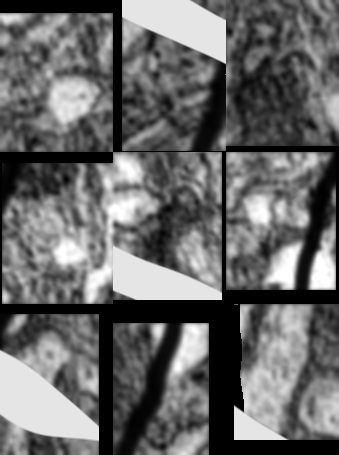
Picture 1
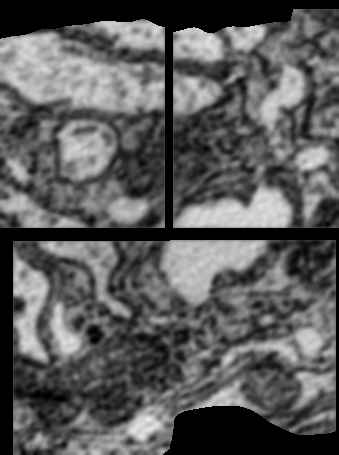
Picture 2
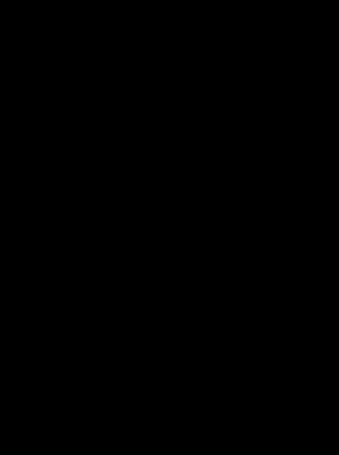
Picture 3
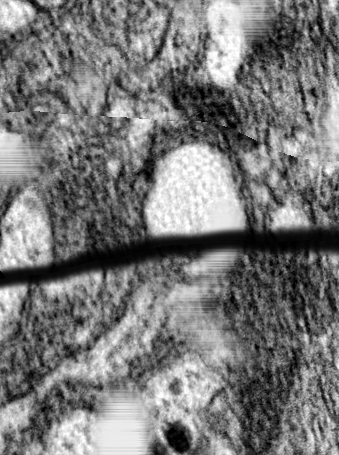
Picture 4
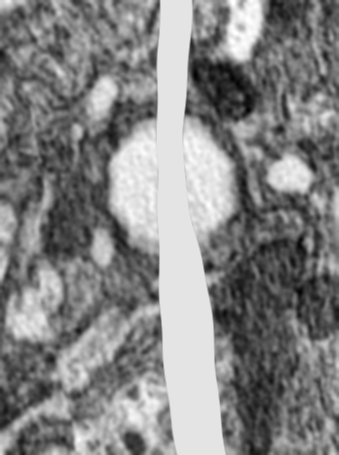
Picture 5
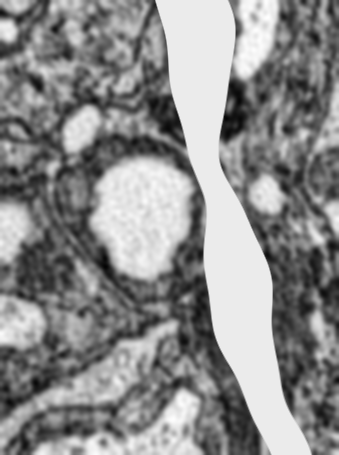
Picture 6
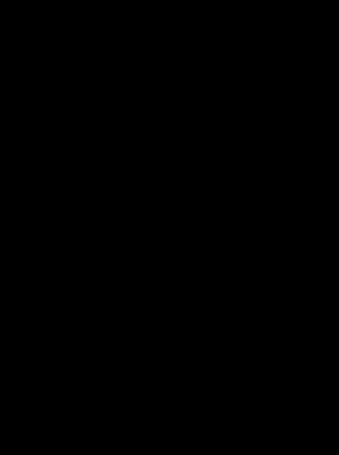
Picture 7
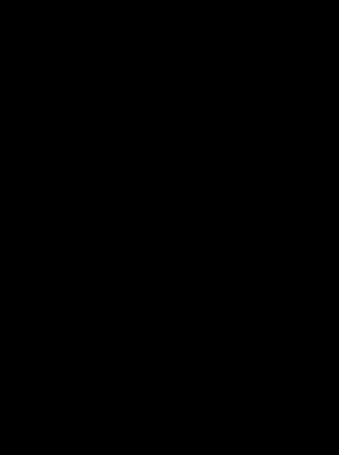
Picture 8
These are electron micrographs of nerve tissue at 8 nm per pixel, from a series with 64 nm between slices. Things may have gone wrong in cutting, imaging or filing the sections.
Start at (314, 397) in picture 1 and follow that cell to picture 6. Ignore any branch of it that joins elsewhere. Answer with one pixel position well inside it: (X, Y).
(6, 321)

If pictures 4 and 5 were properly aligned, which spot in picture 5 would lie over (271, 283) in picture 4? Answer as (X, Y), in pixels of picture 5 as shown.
(279, 294)

